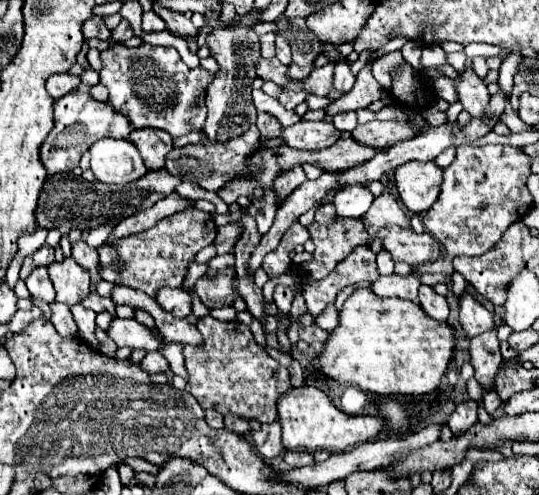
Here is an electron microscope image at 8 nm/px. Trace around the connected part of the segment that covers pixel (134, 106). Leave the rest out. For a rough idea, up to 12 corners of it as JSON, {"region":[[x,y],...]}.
{"region":[[177,49],[101,51],[109,105],[181,137],[213,73]]}

